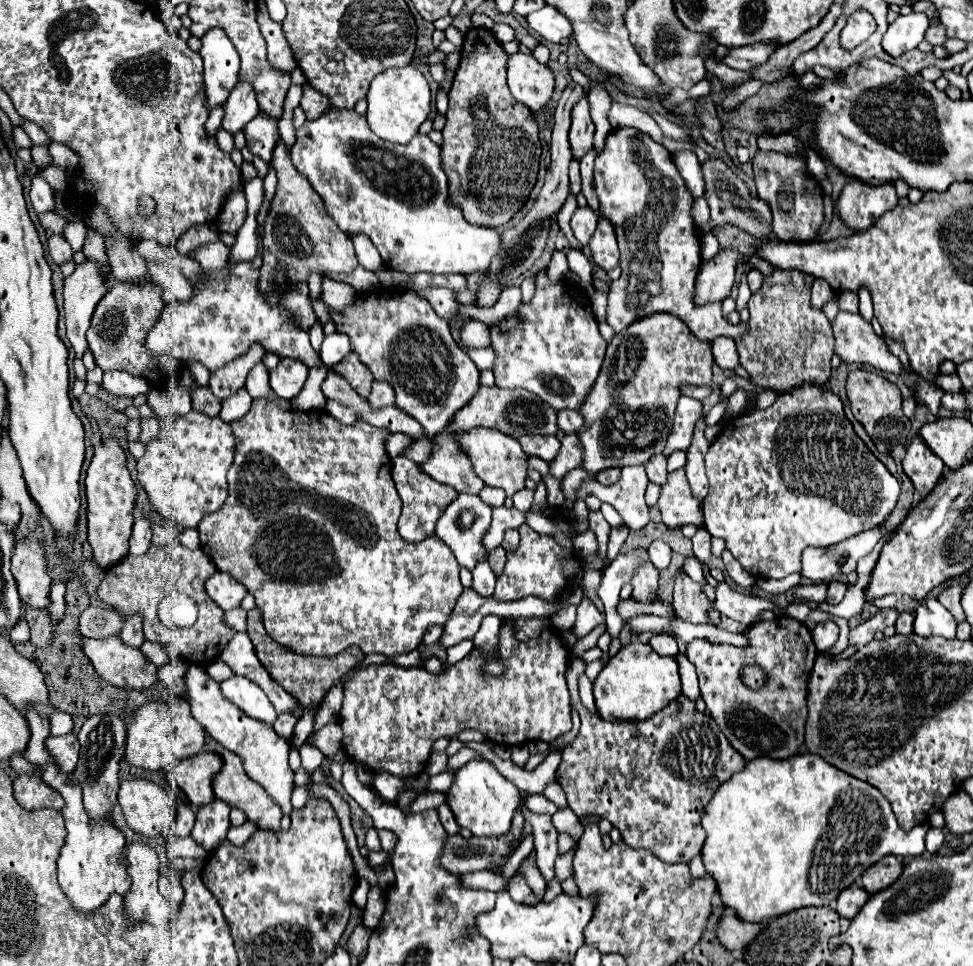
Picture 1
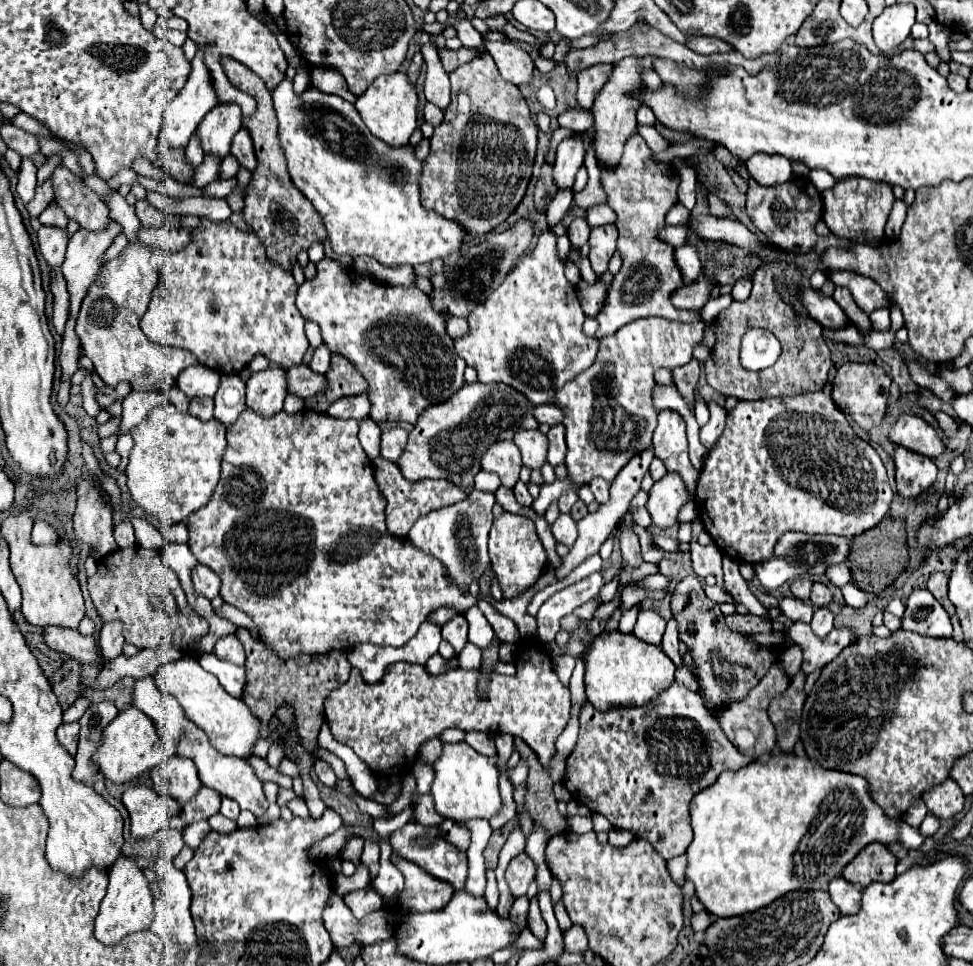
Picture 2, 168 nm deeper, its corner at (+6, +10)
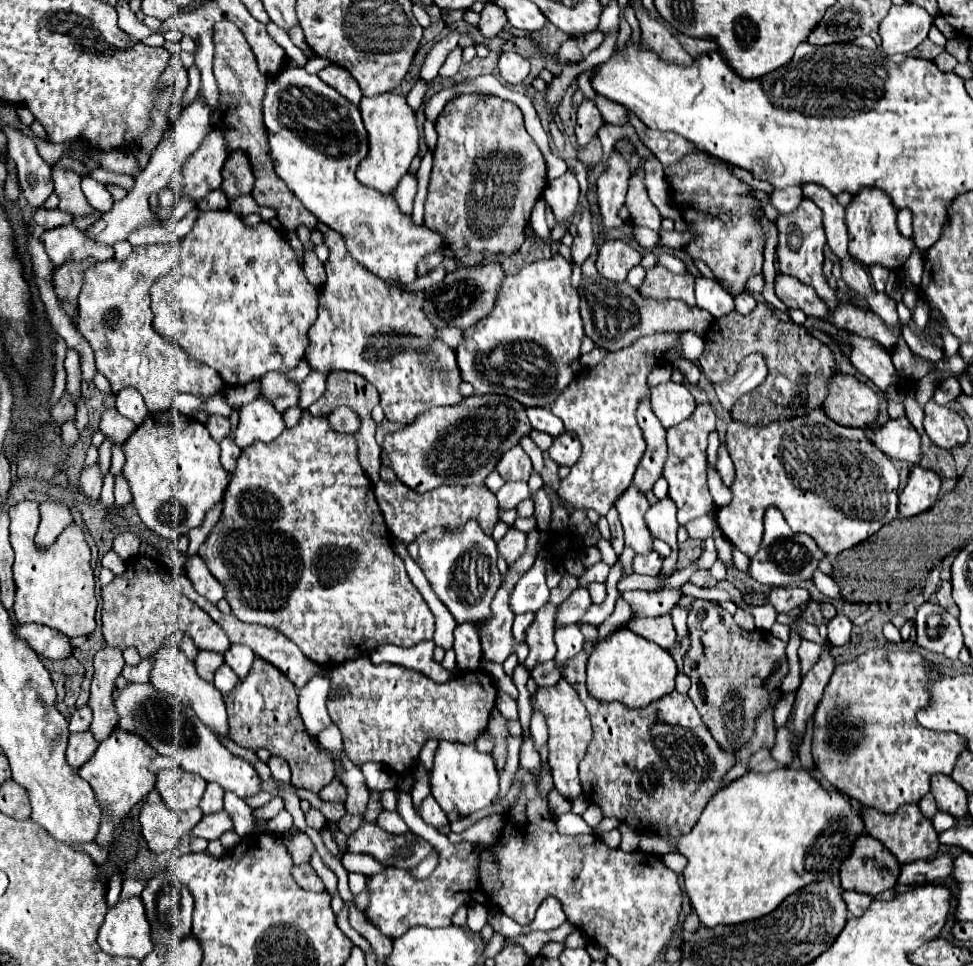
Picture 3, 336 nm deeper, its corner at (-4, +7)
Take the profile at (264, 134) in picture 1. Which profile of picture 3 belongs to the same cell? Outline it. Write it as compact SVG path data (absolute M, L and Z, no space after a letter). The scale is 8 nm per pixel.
M242 151L230 153L222 169L222 185L220 185L228 201L234 201L240 195L248 195L252 191L252 185L254 185L254 177L246 153Z

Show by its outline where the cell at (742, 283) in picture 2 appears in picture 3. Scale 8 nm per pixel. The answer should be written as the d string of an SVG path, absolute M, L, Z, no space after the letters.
M744 291L740 297L736 297L736 311L738 311L740 315L750 313L754 307L756 307L756 301L754 301L754 297L752 297L748 291Z

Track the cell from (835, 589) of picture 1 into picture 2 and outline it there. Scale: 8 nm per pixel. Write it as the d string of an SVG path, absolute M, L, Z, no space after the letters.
M816 582L814 588L812 588L812 594L810 594L810 602L814 606L828 606L832 602L832 592L828 588L828 584L822 584L822 582Z

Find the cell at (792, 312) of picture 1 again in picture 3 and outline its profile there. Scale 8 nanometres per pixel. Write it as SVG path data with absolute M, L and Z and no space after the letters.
M760 303L748 315L736 311L716 319L712 329L704 339L704 353L700 355L702 373L712 383L722 383L732 377L738 369L738 363L750 353L762 353L768 365L768 377L752 393L742 395L730 415L734 421L744 421L746 425L768 425L772 421L782 421L786 417L802 417L818 409L828 393L828 379L836 371L832 351L806 333L804 327L792 321L780 321L778 313Z

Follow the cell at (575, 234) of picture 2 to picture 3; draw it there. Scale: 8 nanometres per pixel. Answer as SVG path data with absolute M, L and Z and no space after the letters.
M582 213L582 219L578 223L578 235L574 237L574 243L570 247L572 263L582 265L582 261L592 253L592 247L594 247L594 235L590 225L590 213Z

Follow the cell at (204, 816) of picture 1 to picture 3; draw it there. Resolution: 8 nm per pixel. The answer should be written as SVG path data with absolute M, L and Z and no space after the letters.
M208 783L206 787L206 793L200 801L200 809L208 815L208 813L218 813L224 809L224 801L222 801L222 795L224 795L224 789L220 789L220 785L216 783Z

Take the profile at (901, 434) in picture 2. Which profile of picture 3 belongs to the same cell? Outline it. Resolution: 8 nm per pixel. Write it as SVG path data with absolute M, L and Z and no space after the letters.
M906 417L886 421L884 427L870 431L868 439L890 459L908 463L916 463L920 459L920 435Z

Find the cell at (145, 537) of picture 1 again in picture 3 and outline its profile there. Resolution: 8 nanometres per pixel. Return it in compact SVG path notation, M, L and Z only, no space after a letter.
M122 533L112 543L112 551L118 553L122 559L136 557L138 555L138 547L140 547L140 539L134 533Z

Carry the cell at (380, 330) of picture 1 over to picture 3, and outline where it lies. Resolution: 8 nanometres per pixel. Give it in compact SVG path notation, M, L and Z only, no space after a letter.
M322 223L316 229L324 235L324 245L330 251L326 267L326 283L320 289L318 297L318 319L308 331L308 353L304 359L308 361L312 371L320 371L324 375L332 371L352 371L362 375L368 383L372 383L380 393L380 405L388 421L396 421L402 425L410 425L416 415L432 409L456 405L462 401L458 385L462 383L460 371L456 365L454 351L442 341L434 339L434 327L426 319L422 311L424 293L404 293L396 287L388 287L380 277L366 271L362 265L356 265L352 257L348 257L348 249L340 233L324 227Z

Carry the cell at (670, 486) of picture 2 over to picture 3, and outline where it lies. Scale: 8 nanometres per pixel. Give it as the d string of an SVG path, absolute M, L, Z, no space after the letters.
M662 499L656 505L652 505L648 509L648 513L644 515L646 527L652 533L654 539L662 539L666 541L672 548L670 556L664 559L663 571L670 573L676 566L678 559L678 521L676 521L676 505L672 503L672 499Z

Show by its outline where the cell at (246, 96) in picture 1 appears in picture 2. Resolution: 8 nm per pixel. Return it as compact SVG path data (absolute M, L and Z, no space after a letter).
M236 102L218 104L198 126L198 136L204 152L226 156L230 152L232 136L242 128L242 112Z

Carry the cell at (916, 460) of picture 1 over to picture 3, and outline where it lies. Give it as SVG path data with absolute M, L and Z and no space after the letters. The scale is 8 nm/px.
M914 467L908 477L908 485L900 495L898 513L902 517L914 517L928 511L936 503L938 491L940 491L940 477L932 471Z

